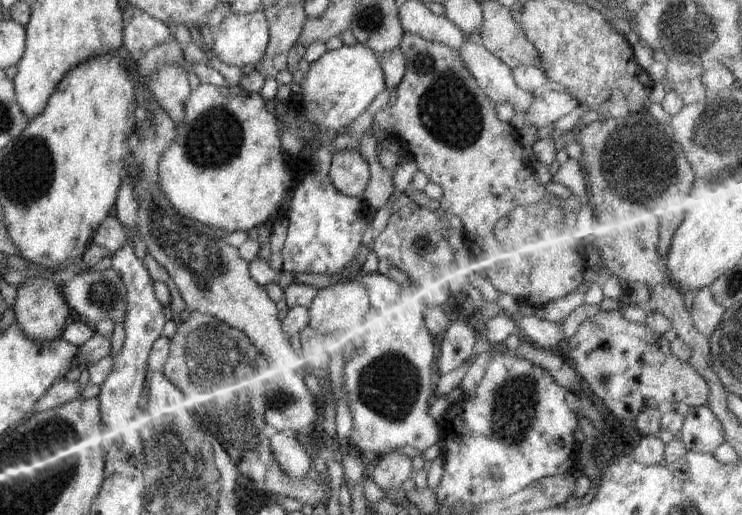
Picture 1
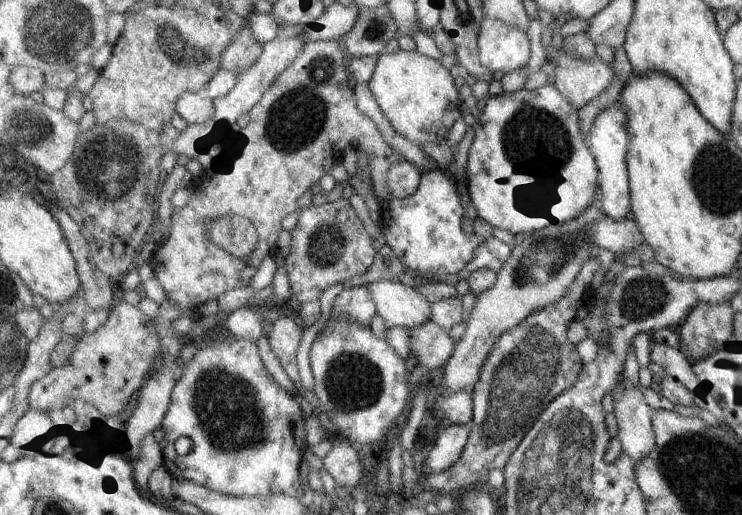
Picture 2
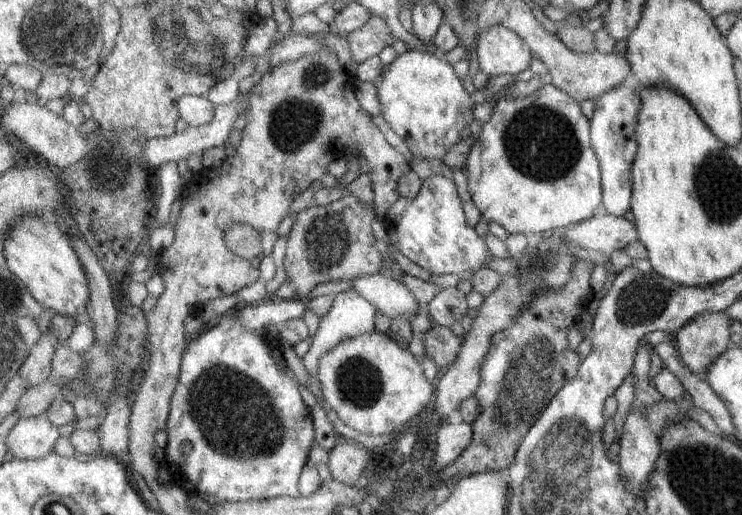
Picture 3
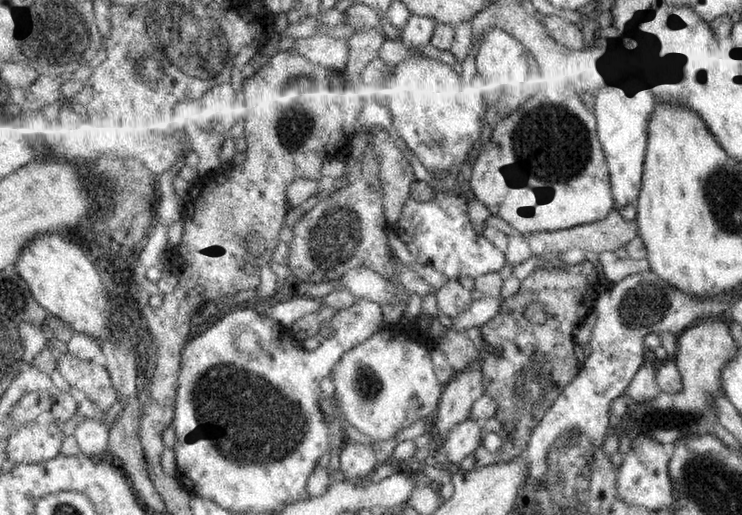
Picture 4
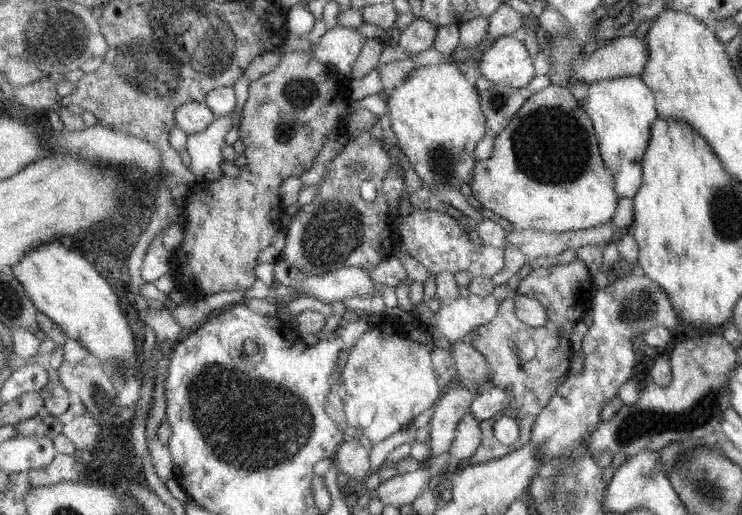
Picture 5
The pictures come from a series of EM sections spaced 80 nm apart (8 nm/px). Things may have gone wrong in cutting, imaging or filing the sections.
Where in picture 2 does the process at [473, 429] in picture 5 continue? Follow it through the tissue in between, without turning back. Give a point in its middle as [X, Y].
[452, 440]

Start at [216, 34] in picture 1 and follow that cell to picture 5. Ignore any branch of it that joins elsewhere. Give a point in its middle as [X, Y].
[509, 63]

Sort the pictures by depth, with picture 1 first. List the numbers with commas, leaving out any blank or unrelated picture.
1, 2, 3, 4, 5

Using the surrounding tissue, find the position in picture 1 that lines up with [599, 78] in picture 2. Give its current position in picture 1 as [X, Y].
[147, 76]

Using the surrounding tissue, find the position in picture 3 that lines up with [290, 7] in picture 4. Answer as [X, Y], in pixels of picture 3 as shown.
[294, 7]

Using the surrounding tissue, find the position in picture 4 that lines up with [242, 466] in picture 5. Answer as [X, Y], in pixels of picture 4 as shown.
[246, 466]

